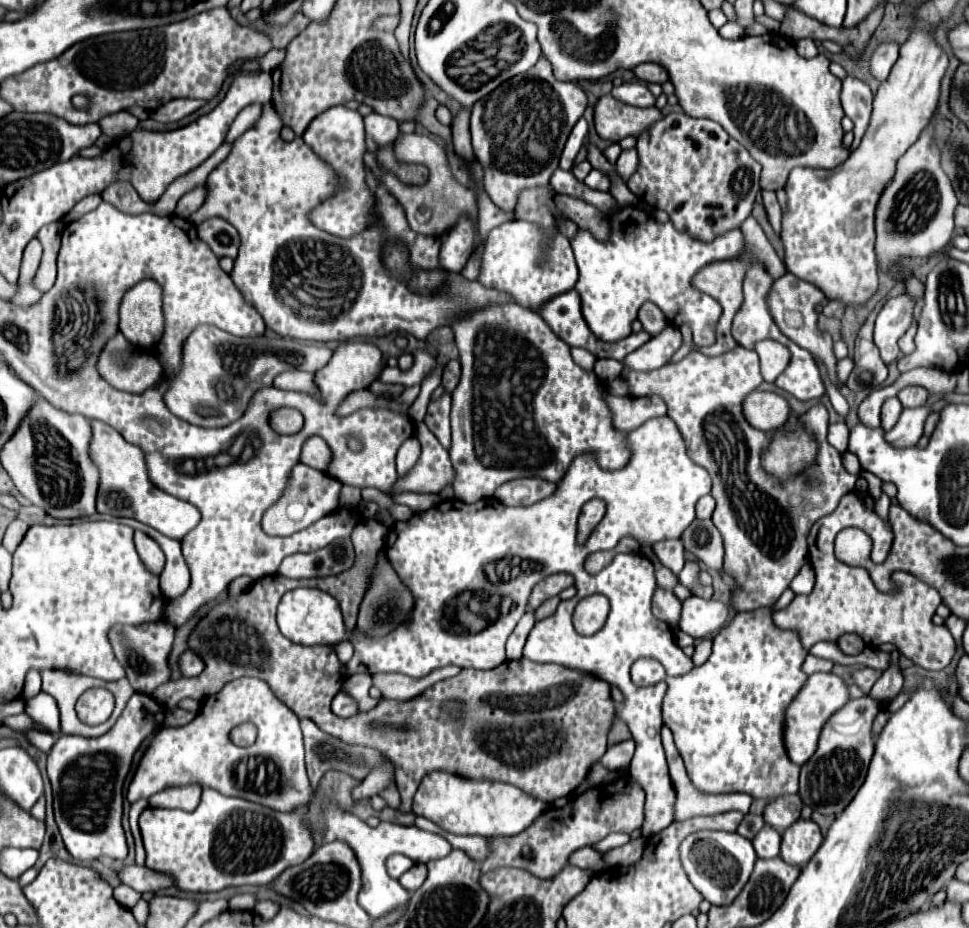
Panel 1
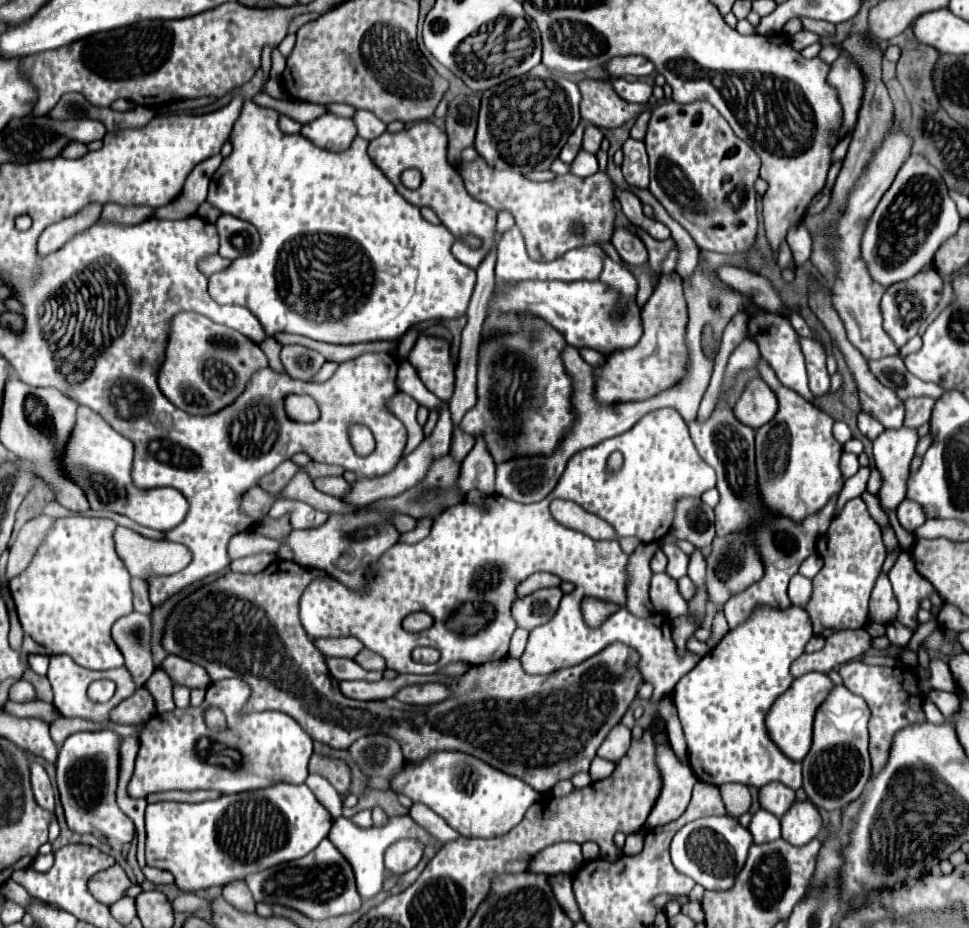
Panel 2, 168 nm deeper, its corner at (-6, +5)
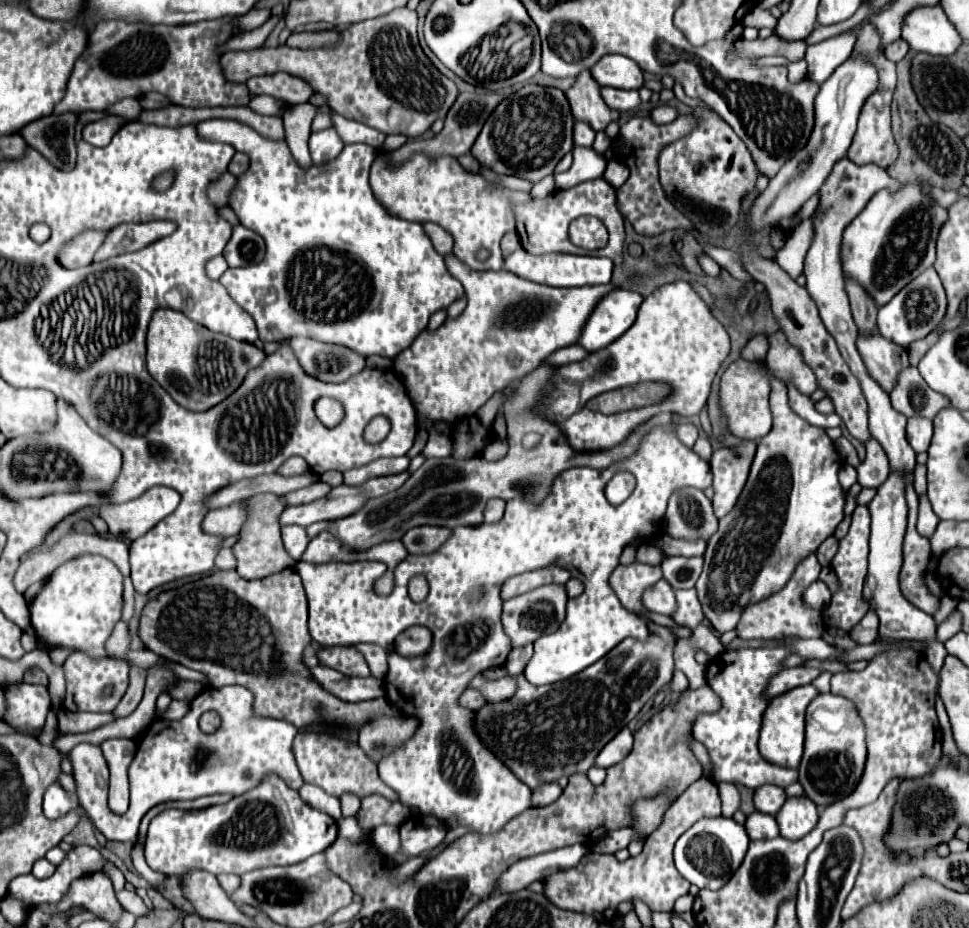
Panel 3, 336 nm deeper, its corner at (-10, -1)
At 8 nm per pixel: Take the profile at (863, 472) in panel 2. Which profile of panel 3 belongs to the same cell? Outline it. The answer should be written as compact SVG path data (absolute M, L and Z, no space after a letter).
M873 437L867 441L865 447L867 447L867 457L863 465L857 467L857 477L859 477L857 481L861 487L879 487L879 483L887 479L887 471L889 471L887 455L879 445L879 441Z

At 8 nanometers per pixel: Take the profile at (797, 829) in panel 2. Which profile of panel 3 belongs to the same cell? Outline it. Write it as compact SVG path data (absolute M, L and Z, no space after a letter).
M807 795L789 797L775 819L779 823L781 837L795 841L815 829L817 821L819 821L817 805L811 803L811 799L807 799Z

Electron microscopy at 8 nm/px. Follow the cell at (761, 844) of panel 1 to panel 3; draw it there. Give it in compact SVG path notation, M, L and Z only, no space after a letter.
M755 811L753 815L747 817L745 829L747 829L749 839L753 839L753 841L775 839L775 837L779 837L779 825L777 825L775 817L773 817L773 815L759 813L759 811Z

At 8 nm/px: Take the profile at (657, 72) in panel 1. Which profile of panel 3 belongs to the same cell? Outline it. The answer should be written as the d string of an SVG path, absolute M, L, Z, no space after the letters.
M605 55L593 69L593 79L601 87L617 87L617 89L641 89L643 87L643 71L641 67L621 55Z

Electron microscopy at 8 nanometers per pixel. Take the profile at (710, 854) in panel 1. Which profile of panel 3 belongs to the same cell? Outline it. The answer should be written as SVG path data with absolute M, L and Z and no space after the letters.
M713 817L701 819L693 827L689 827L675 843L675 867L677 871L699 889L721 889L731 875L743 863L743 857L749 847L749 837L743 825L735 823L727 817Z

